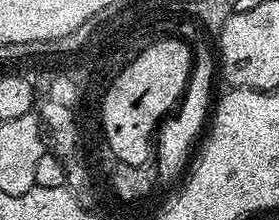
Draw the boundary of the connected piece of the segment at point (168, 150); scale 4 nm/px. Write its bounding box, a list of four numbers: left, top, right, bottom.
[155,42,215,182]

